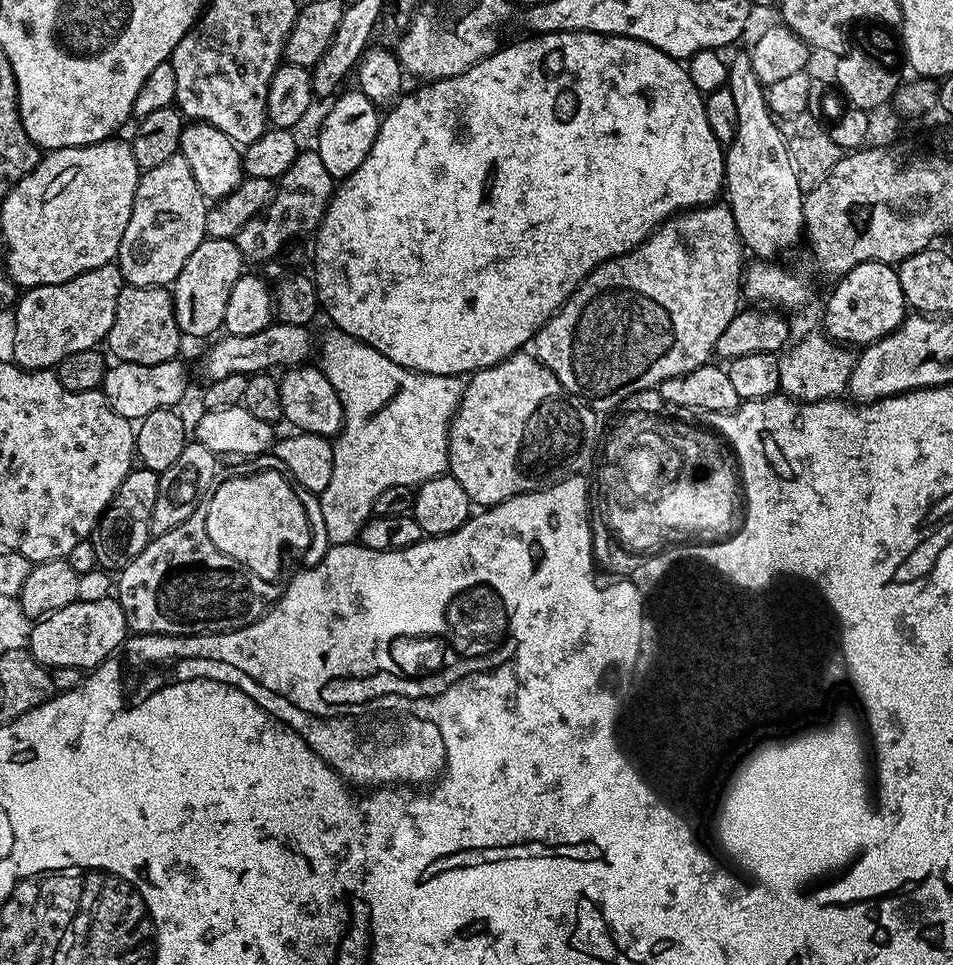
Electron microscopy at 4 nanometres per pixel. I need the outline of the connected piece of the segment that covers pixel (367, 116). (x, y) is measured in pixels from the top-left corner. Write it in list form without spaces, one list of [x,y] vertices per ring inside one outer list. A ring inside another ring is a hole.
[[[359,90],[343,92],[329,103],[333,104],[329,106],[328,113],[320,124],[320,137],[314,144],[318,158],[322,158],[326,171],[336,182],[345,180],[354,174],[354,170],[358,170],[358,166],[362,166],[362,162],[366,162],[366,154],[374,146],[382,119],[378,107],[366,94]]]

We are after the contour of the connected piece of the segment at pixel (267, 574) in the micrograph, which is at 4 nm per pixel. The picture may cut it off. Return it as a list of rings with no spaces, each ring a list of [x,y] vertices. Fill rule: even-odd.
[[[261,470],[256,474],[237,475],[223,480],[213,489],[208,498],[207,532],[218,550],[234,558],[244,568],[263,580],[275,581],[282,566],[284,546],[303,552],[311,542],[311,530],[307,514],[295,487],[279,470]]]

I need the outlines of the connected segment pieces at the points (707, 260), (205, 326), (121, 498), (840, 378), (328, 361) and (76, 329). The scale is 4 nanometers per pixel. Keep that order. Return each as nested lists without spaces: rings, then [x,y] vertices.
[[[713,202],[698,208],[689,208],[679,214],[669,216],[640,247],[625,256],[616,256],[613,260],[602,262],[588,275],[583,282],[570,294],[570,298],[554,313],[548,321],[537,330],[534,337],[534,355],[562,382],[565,392],[581,402],[596,400],[597,409],[604,408],[608,400],[624,401],[627,396],[638,390],[659,388],[666,378],[674,378],[678,374],[686,374],[698,366],[709,363],[716,351],[716,343],[726,326],[742,308],[742,277],[746,267],[746,249],[740,243],[740,235],[734,222],[734,214],[728,209],[727,203]]]
[[[205,238],[198,250],[186,258],[186,266],[182,266],[178,278],[170,285],[176,321],[185,337],[215,337],[223,329],[230,290],[234,290],[234,282],[245,272],[246,265],[235,239]]]
[[[136,466],[126,474],[122,486],[118,486],[114,498],[108,503],[108,509],[100,515],[100,521],[96,523],[90,537],[99,567],[105,570],[119,570],[134,558],[138,558],[138,554],[142,554],[154,532],[152,511],[159,489],[159,472]]]
[[[820,330],[802,337],[796,345],[794,344],[780,356],[780,365],[778,366],[780,392],[792,397],[793,400],[799,400],[806,404],[815,400],[843,397],[848,391],[850,374],[856,365],[853,349],[829,340],[827,335]]]
[[[331,326],[325,328],[325,332],[318,336],[318,356],[320,352],[318,367],[324,371],[326,378],[330,378],[330,386],[334,386],[334,394],[338,394],[338,402],[342,402],[342,414],[344,415],[344,424],[340,427],[340,434],[335,437],[332,445],[333,470],[331,471],[331,479],[327,483],[326,489],[318,493],[323,521],[326,524],[326,535],[330,545],[335,546],[337,544],[351,544],[359,537],[362,526],[373,517],[372,507],[382,490],[386,490],[390,486],[406,486],[415,489],[430,478],[443,476],[448,472],[448,427],[452,424],[452,415],[456,413],[456,408],[460,404],[465,381],[459,376],[412,372],[408,368],[398,366],[398,362],[390,362],[390,358],[386,358],[386,354],[378,354],[378,350],[374,350],[374,346],[366,346],[361,340],[355,340],[353,336],[343,332],[341,328]]]
[[[119,263],[103,264],[89,272],[78,274],[61,284],[47,284],[27,289],[15,305],[16,325],[12,328],[11,359],[19,368],[52,370],[70,354],[90,350],[107,341],[110,326],[114,326],[114,310],[118,310],[118,294],[126,287]]]

